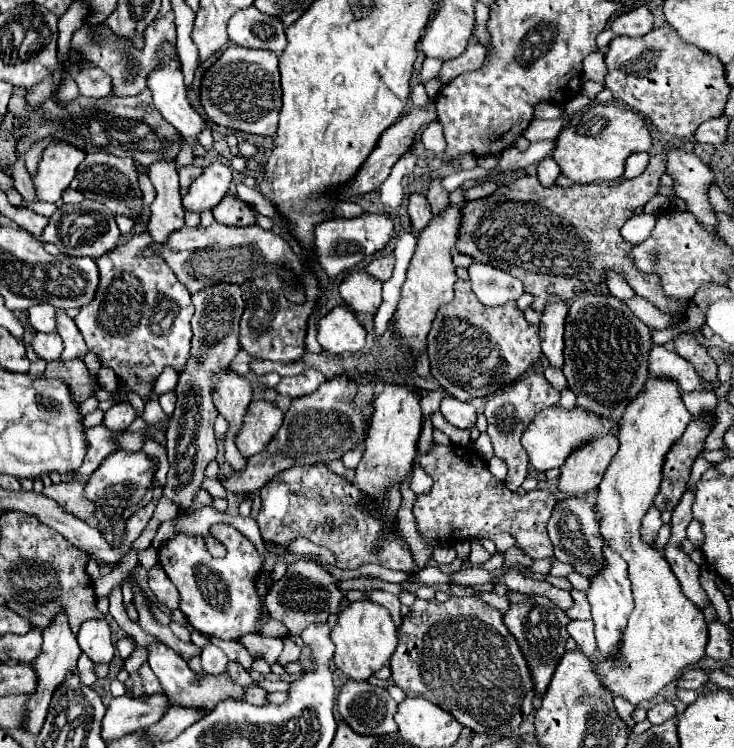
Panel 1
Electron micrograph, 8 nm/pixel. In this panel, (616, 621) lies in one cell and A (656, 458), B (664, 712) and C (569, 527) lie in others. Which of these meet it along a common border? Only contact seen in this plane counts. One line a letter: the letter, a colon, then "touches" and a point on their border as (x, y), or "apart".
A: touches (631, 593)
B: apart
C: touches (602, 561)

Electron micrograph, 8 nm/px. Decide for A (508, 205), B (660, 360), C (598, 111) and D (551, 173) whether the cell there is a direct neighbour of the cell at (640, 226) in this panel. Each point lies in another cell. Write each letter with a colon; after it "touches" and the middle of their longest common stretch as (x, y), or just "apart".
A: touches (621, 233)
B: apart
C: apart
D: apart

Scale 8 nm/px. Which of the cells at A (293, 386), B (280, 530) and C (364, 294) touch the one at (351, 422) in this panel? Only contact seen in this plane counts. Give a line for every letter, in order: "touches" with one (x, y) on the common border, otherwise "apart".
A: touches (309, 393)
B: touches (289, 468)
C: apart

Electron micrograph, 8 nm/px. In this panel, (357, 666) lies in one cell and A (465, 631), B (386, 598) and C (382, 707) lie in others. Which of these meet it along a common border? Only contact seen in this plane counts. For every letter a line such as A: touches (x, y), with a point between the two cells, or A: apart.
A: touches (396, 646)
B: touches (386, 610)
C: touches (358, 680)

